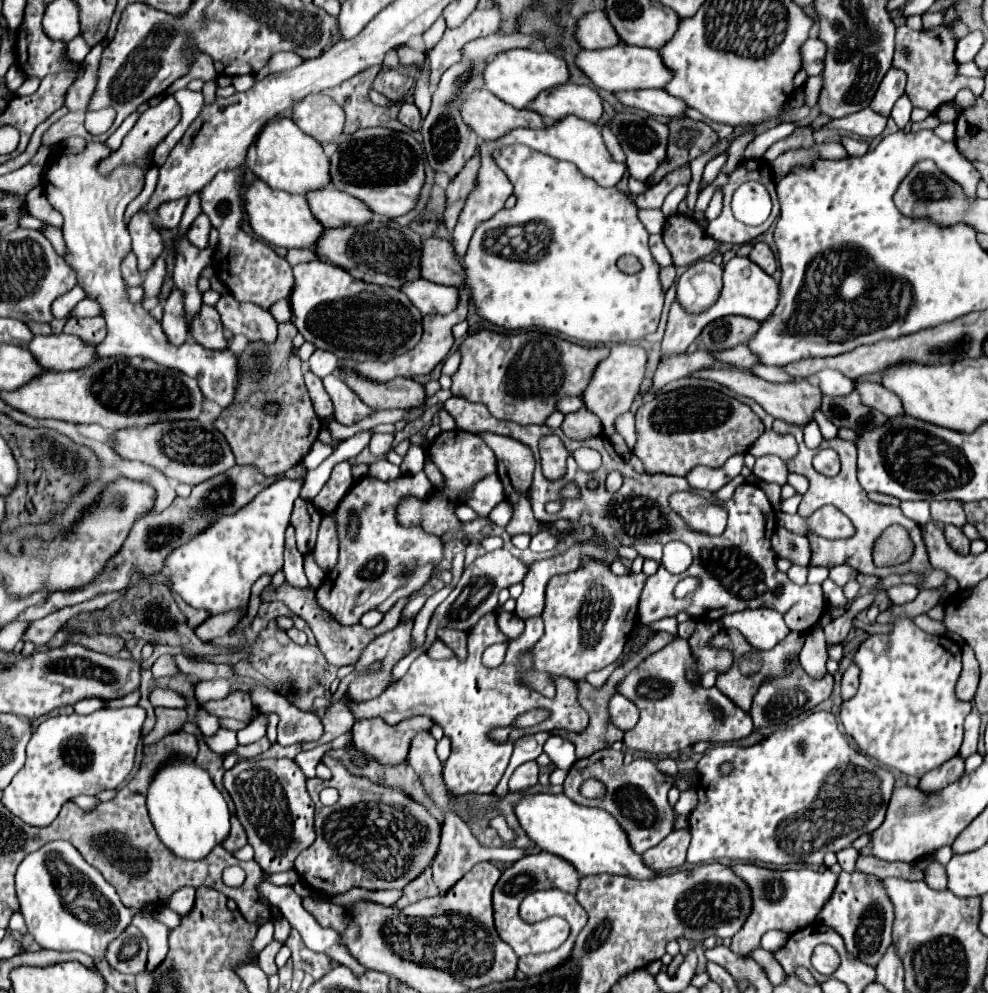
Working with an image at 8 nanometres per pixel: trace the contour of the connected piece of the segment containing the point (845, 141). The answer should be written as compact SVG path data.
M842 137L841 143L847 150L848 155L852 157L860 157L869 150L869 144L861 140L853 140L850 137Z

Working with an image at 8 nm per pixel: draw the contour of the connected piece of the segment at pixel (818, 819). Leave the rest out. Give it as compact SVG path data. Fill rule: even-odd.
M814 712L808 718L796 722L792 728L772 732L768 738L764 738L762 742L758 742L754 746L746 746L746 748L740 748L740 746L710 746L698 762L698 774L700 774L700 782L696 786L698 806L688 816L688 826L690 826L690 834L692 834L692 842L690 842L690 848L688 848L688 862L690 864L704 864L728 859L745 864L746 860L752 860L750 863L763 864L822 864L822 858L824 858L826 852L840 852L842 848L852 846L852 842L858 836L874 832L884 822L884 812L886 812L890 794L894 790L892 772L884 766L878 766L874 760L870 760L868 756L862 756L856 748L852 748L848 744L846 736L838 730L838 722L836 722L834 714L830 714L830 712ZM724 762L732 764L730 774L724 774L720 770L720 766ZM838 766L848 766L848 778L828 778L832 774L832 770L836 770Z

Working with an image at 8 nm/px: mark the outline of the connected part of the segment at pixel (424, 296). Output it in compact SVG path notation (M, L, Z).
M424 278L410 280L400 286L400 290L410 298L410 302L422 312L422 314L434 314L434 312L452 312L456 308L456 288L432 284Z

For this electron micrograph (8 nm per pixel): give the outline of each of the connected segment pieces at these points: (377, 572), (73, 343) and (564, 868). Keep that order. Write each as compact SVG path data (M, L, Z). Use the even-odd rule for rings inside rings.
M418 472L414 476L404 474L404 476L400 476L396 480L390 480L390 482L382 482L382 480L372 478L372 476L364 476L342 498L342 502L338 504L338 510L336 510L338 532L340 532L338 564L332 568L332 572L326 574L322 586L316 590L318 604L324 610L328 610L334 616L336 622L340 622L342 626L352 626L352 624L358 624L362 614L366 614L368 610L378 608L378 610L386 612L388 608L392 608L392 604L396 604L396 600L400 600L404 596L412 596L414 592L418 592L428 582L428 578L434 572L436 560L442 558L440 538L424 534L424 530L420 526L402 526L396 520L396 508L398 508L400 500L404 500L408 496L426 500L432 490L434 488L432 488L432 484L428 484L428 478L426 478L424 472ZM352 512L354 514L360 512L360 526L358 526L358 534L354 538L348 536L348 522L350 522Z
M68 334L34 336L28 344L28 352L48 370L76 370L96 360L94 346L86 346L82 340Z
M538 852L538 854L524 856L502 872L502 876L496 882L494 892L492 892L494 924L496 924L498 936L514 950L516 956L550 952L552 948L565 942L570 933L569 924L558 916L552 916L533 924L524 922L518 914L518 908L520 908L520 902L524 900L524 896L528 896L528 892L546 890L546 888L560 888L564 892L576 894L576 882L578 880L580 880L580 874L572 868L572 864L568 864L566 860L562 860L550 852Z

